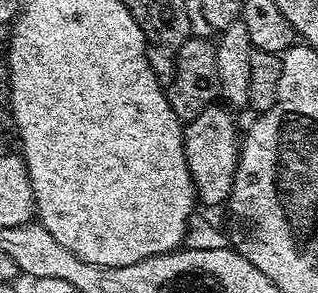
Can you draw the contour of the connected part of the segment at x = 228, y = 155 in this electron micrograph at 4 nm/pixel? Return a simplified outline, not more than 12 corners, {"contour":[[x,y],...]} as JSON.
{"contour":[[211,105],[185,124],[184,157],[199,204],[234,188],[235,112]]}

